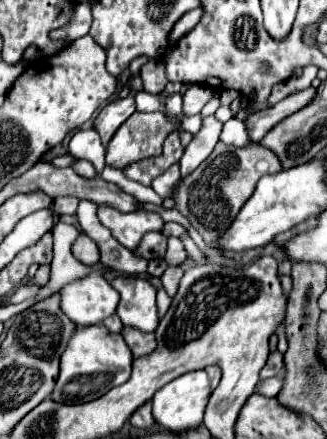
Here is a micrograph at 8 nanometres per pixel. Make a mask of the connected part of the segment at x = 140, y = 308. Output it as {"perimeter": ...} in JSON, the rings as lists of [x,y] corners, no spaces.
{"perimeter":[[[127,274],[115,276],[111,286],[119,292],[117,316],[125,326],[133,326],[143,332],[155,332],[159,318],[155,306],[155,286],[147,278],[133,278]]]}

